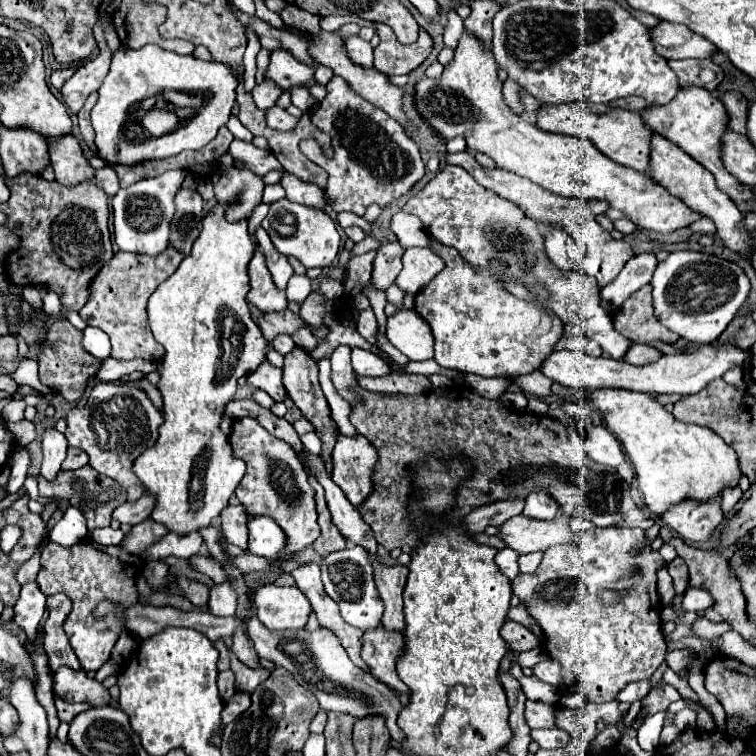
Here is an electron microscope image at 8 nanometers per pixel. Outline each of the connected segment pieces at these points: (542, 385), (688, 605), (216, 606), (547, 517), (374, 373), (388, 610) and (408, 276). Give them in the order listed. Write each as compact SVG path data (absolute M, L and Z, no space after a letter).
M533 371L531 375L525 375L525 377L517 377L513 381L523 393L529 393L533 397L539 397L539 399L545 399L551 395L551 385L553 381L545 379L541 371Z
M689 587L689 589L681 595L679 605L681 605L683 611L697 611L697 613L699 613L699 611L705 611L707 607L711 607L711 605L713 605L713 599L709 597L707 591Z
M231 581L213 585L207 605L213 611L213 615L233 615L237 609L237 591L233 589Z
M531 493L525 499L525 509L521 515L537 521L551 521L557 517L557 513L557 503L551 497L545 497L543 493Z
M351 347L351 363L353 363L353 369L359 377L385 377L385 375L389 375L389 365L373 351L365 351L361 347Z
M369 555L369 563L371 563L373 573L375 573L379 597L383 599L383 605L385 605L381 623L387 629L403 631L405 621L403 621L403 611L401 611L403 609L401 593L403 593L409 569L405 565L385 565L375 555Z
M411 247L403 253L403 269L395 279L395 285L403 293L417 295L443 269L443 265L443 259L439 259L431 249Z

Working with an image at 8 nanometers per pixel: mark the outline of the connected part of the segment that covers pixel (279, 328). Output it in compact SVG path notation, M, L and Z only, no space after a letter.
M285 311L285 313L263 313L259 317L259 327L263 331L263 337L267 341L271 341L279 333L291 335L295 329L303 327L303 321L297 315L293 315L291 311Z

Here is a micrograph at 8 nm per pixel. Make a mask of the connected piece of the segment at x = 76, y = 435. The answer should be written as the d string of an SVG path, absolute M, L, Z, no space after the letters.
M99 383L93 387L89 401L83 409L73 407L67 415L67 441L71 447L79 447L89 455L89 465L127 491L127 501L137 501L145 489L131 471L133 459L149 449L157 441L157 427L161 425L161 413L151 399L133 385Z

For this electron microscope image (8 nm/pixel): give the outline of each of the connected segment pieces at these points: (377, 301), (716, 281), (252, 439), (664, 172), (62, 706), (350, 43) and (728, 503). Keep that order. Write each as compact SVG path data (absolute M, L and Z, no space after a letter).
M365 285L365 289L363 289L363 293L369 297L369 301L371 301L371 307L373 307L373 313L375 313L375 317L377 317L377 325L379 325L379 331L381 333L385 333L385 325L387 325L387 317L385 317L385 305L387 305L387 301L385 301L385 293L381 293L381 291L371 291L369 289L371 285Z
M675 251L661 261L651 279L655 317L691 343L713 343L749 295L745 271L727 259L701 251Z
M245 417L233 421L233 431L229 435L233 445L233 455L243 459L247 465L245 477L235 489L237 499L243 503L246 512L251 515L269 515L285 531L287 543L285 553L293 555L309 547L319 537L317 511L315 511L315 491L309 483L309 475L297 459L293 447L275 435L267 433L257 425L257 421Z
M659 133L651 135L651 143L649 143L649 173L651 173L651 177L657 183L667 187L669 193L679 197L685 205L689 205L691 209L695 209L695 211L707 215L709 219L713 219L713 223L717 225L717 237L723 239L723 243L729 249L733 249L737 253L743 253L743 255L749 255L749 251L751 251L749 233L739 227L739 221L743 219L743 213L737 209L737 205L731 201L731 197L727 193L723 193L715 185L713 175L701 163L693 161L693 157L689 157L683 149L679 149L675 143L667 141Z
M55 697L55 705L57 705L57 711L59 711L61 721L67 721L67 723L71 723L73 717L79 715L81 711L91 708L88 703L65 703L65 701L61 701L59 697Z
M349 35L345 39L345 47L347 47L353 63L373 67L373 47L367 41L363 41L359 35Z
M725 487L721 495L723 495L723 503L721 503L721 505L723 505L723 513L727 515L727 513L731 513L733 507L739 503L739 499L743 497L743 491L741 491L739 487L729 487L729 489Z

